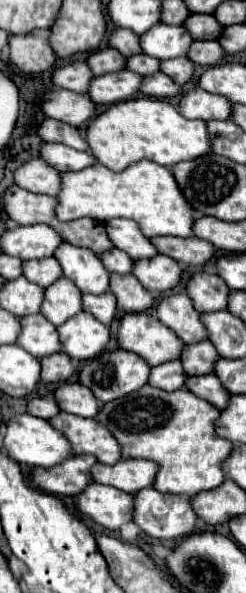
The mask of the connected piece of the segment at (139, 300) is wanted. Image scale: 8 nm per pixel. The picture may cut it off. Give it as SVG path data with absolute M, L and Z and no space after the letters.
M111 274L111 292L117 296L119 310L123 312L145 312L155 302L153 294L131 274Z

